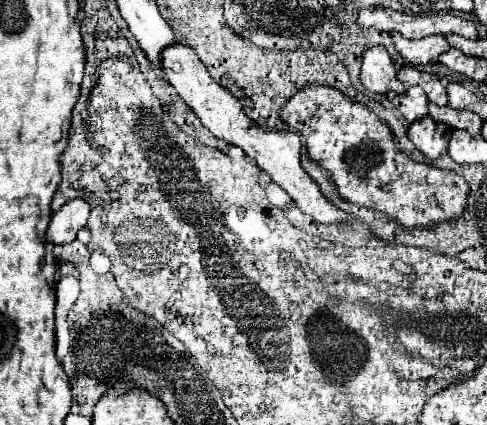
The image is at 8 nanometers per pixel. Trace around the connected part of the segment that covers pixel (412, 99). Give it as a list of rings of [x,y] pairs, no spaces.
[[[409,87],[403,95],[389,91],[387,99],[403,113],[409,123],[427,115],[427,95],[419,87]]]

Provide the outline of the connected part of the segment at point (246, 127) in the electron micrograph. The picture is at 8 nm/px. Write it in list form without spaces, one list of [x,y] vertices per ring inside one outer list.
[[[173,43],[161,51],[161,71],[163,77],[175,87],[177,95],[191,107],[191,111],[199,117],[199,121],[219,139],[225,139],[227,143],[233,143],[245,151],[247,157],[255,159],[255,163],[269,173],[269,177],[287,191],[287,195],[293,199],[293,203],[309,217],[313,217],[319,223],[331,223],[337,225],[339,221],[345,221],[349,213],[337,209],[333,203],[329,203],[323,193],[319,193],[319,187],[313,183],[313,179],[303,171],[299,157],[301,157],[301,139],[293,131],[277,131],[267,129],[261,125],[255,125],[245,113],[239,103],[239,99],[229,93],[225,87],[221,87],[207,71],[207,67],[197,57],[195,49],[187,43]]]

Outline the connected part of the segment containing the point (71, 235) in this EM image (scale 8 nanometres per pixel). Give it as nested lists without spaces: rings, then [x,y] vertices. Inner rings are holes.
[[[75,199],[75,201],[67,201],[51,219],[49,229],[47,229],[47,241],[51,241],[53,245],[67,245],[71,241],[75,241],[77,231],[85,227],[89,217],[89,209],[87,209],[87,201],[83,199]]]

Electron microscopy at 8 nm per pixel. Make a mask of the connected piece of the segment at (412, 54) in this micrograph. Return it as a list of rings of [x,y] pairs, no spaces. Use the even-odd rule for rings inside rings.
[[[391,33],[395,41],[395,49],[399,55],[413,63],[413,65],[425,65],[425,63],[437,63],[437,57],[451,49],[445,35],[435,37],[423,37],[423,39],[405,39],[401,33]]]

